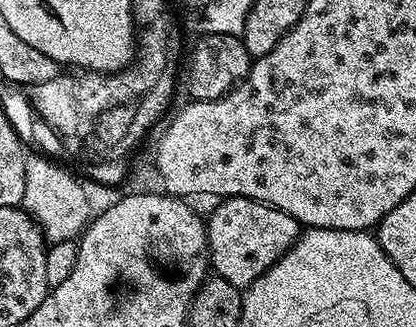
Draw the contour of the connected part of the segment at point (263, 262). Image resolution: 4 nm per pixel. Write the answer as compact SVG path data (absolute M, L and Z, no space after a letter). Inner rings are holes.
M228 196L212 210L212 215L207 215L208 227L208 257L215 277L226 280L235 286L246 288L258 280L277 260L296 243L302 233L302 227L294 216L282 212L273 206L255 202L249 198Z

